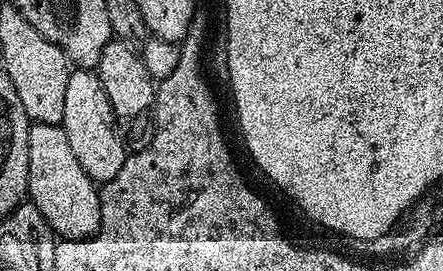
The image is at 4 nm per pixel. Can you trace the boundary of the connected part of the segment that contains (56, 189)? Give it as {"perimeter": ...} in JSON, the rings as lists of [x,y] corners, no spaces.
{"perimeter":[[[32,123],[29,130],[29,178],[27,179],[27,196],[30,203],[41,210],[45,222],[55,232],[56,237],[64,240],[86,240],[88,236],[95,235],[101,222],[100,189],[96,181],[81,170],[81,162],[77,162],[77,154],[73,154],[73,146],[69,146],[69,138],[65,134],[62,124]]]}

